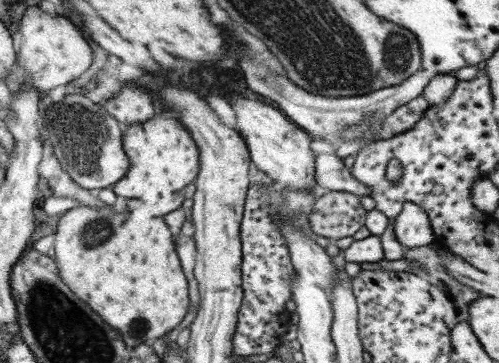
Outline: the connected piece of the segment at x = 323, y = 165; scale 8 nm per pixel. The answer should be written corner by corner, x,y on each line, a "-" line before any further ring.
315,154
315,180
332,192
349,192
357,196
371,196
371,188
359,182
343,159
336,154

